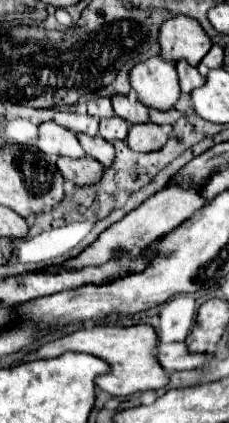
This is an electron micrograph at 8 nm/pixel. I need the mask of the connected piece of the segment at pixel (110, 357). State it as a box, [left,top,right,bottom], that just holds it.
[18,325,168,397]

